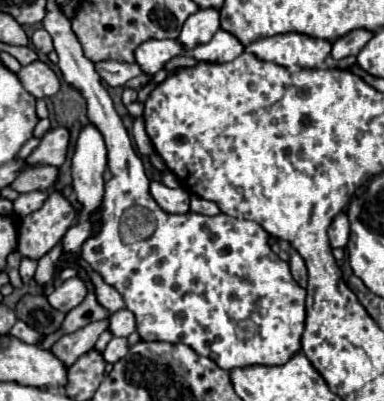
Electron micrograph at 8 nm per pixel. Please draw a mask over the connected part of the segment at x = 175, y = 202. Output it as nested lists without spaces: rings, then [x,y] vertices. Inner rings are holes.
[[[150,182],[150,194],[156,204],[170,214],[184,214],[190,210],[190,194],[184,188],[168,188],[162,182]]]

